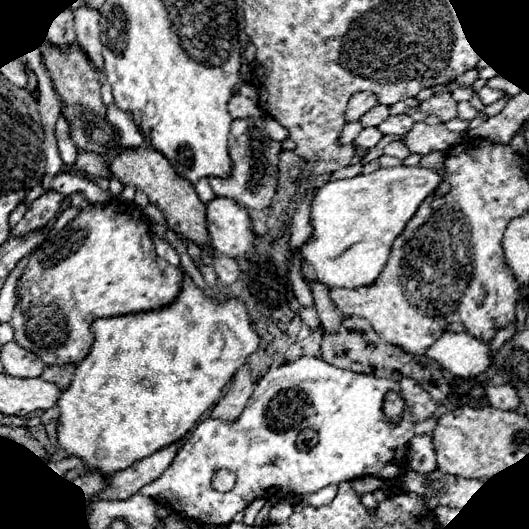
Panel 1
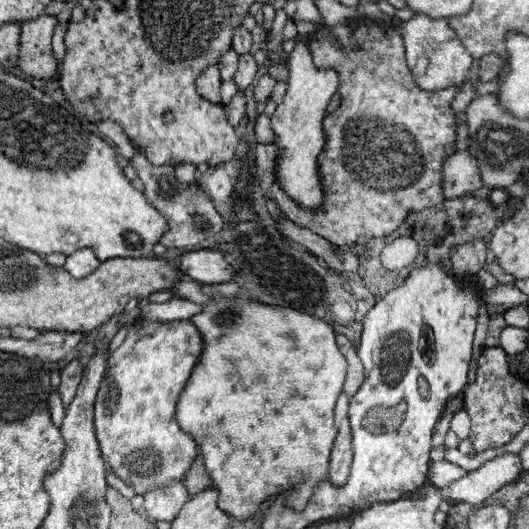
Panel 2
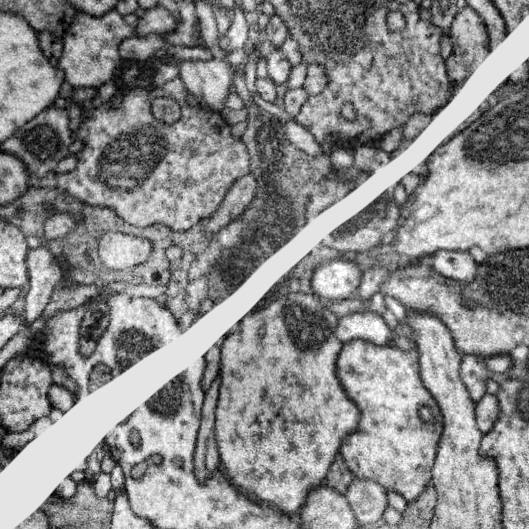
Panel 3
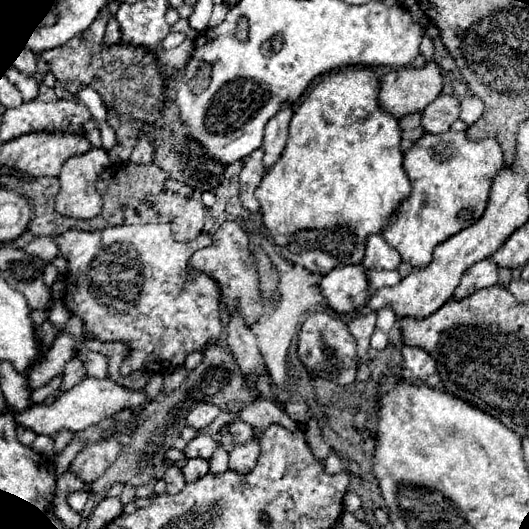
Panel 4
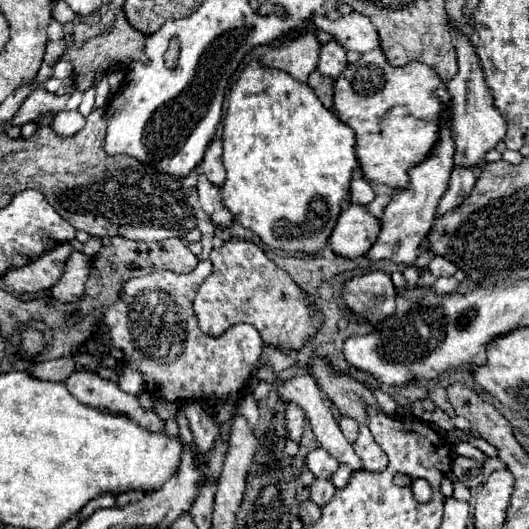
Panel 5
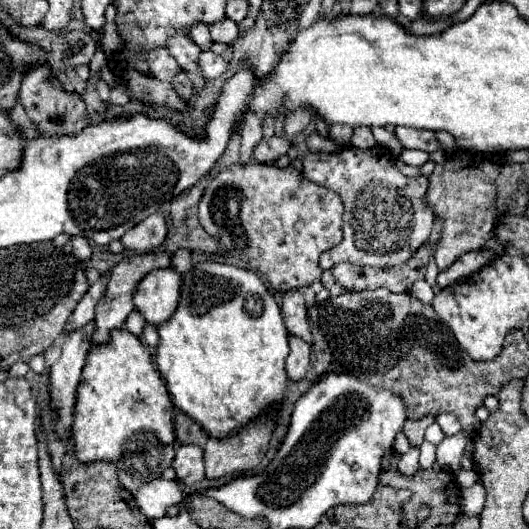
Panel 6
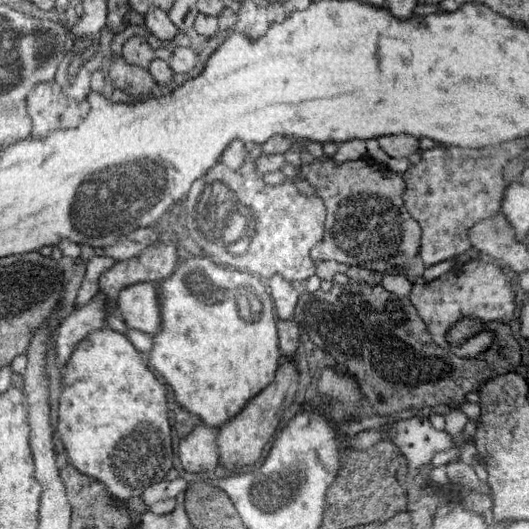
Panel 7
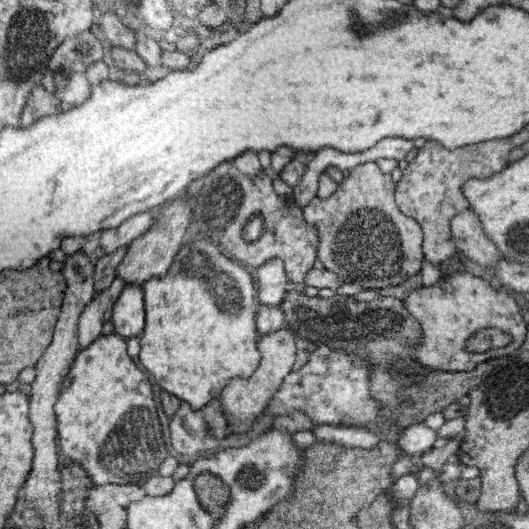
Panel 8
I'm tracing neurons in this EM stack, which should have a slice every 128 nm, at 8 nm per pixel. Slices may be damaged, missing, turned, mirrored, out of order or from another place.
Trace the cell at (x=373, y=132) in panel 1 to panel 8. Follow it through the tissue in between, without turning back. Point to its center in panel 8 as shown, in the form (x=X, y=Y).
(x=146, y=47)

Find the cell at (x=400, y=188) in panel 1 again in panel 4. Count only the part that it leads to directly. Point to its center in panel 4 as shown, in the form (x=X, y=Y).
(x=94, y=398)

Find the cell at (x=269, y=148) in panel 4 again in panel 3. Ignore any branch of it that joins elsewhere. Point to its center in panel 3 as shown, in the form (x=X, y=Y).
(x=206, y=459)

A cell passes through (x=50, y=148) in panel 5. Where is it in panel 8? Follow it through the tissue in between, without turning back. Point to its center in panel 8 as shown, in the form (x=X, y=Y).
(x=381, y=332)

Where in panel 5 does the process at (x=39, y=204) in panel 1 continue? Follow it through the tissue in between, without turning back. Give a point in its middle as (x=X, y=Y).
(x=462, y=179)

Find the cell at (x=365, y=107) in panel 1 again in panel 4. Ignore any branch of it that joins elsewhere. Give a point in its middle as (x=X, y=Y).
(x=242, y=458)

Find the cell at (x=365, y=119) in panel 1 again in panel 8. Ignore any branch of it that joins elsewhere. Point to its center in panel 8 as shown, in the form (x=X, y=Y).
(x=212, y=16)

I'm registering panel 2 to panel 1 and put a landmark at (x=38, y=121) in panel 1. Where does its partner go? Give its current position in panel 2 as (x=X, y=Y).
(x=13, y=340)

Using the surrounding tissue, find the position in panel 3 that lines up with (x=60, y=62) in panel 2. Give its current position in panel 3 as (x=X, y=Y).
(x=456, y=59)

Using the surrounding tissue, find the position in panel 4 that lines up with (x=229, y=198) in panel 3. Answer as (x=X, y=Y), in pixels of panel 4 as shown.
(x=222, y=301)

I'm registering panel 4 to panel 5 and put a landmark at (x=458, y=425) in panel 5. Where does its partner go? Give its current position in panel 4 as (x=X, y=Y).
(x=347, y=505)

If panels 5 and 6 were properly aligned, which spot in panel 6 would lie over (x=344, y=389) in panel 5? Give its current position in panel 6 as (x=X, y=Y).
(x=198, y=137)

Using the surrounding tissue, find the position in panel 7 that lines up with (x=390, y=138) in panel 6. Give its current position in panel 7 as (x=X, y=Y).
(x=380, y=139)

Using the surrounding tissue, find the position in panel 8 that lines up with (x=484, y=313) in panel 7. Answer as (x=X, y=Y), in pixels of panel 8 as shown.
(x=504, y=323)

